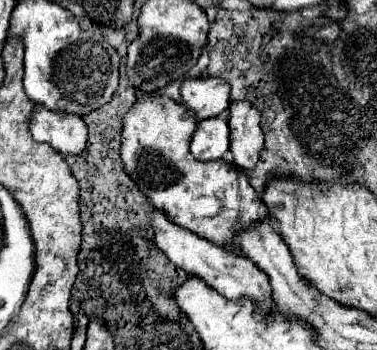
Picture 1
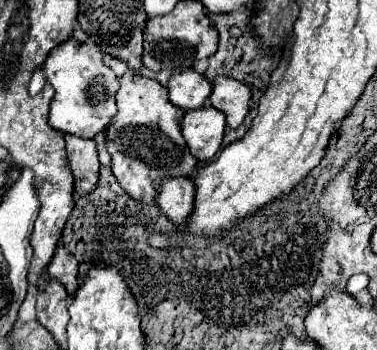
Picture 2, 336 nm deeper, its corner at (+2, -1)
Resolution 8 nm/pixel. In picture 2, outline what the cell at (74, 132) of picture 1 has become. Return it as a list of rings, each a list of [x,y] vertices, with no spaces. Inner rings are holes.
[[[64,135],[64,137],[66,137],[68,165],[74,177],[74,193],[78,197],[84,197],[92,193],[98,185],[98,177],[100,177],[98,149],[92,139],[80,139],[72,135]]]

